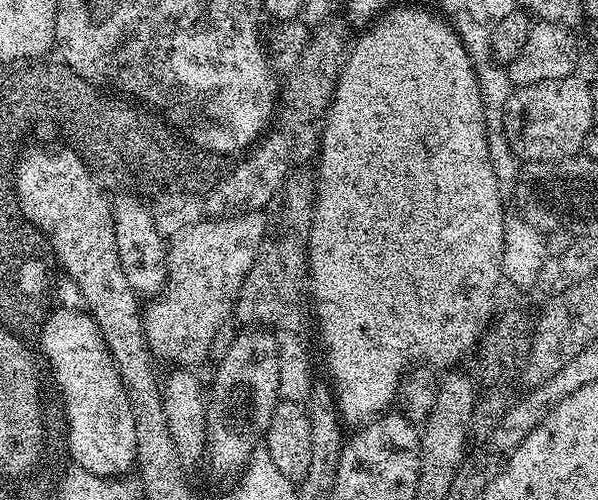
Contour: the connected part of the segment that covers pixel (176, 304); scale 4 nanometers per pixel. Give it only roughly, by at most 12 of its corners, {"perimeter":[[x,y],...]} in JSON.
{"perimeter":[[265,213],[204,220],[171,241],[145,303],[159,363],[198,368],[231,321]]}

